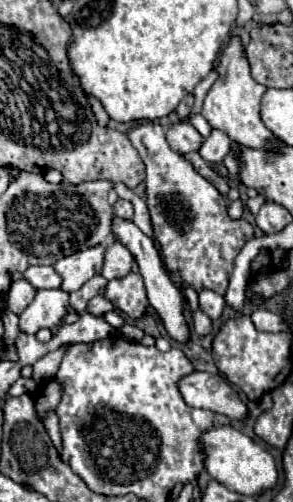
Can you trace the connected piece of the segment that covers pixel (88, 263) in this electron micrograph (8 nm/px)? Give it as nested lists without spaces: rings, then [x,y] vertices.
[[[97,244],[87,250],[79,250],[71,256],[65,256],[53,264],[53,268],[63,276],[61,288],[65,292],[75,292],[79,290],[87,280],[97,276],[103,268],[103,256],[105,256],[105,246]]]

